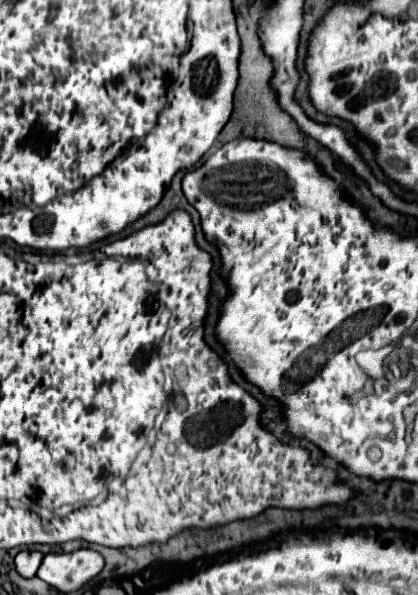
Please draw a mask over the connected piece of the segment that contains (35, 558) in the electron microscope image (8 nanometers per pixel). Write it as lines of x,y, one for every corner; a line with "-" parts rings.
18,552
18,556
16,556
18,574
24,578
34,578
40,568
42,558
44,558
42,552

